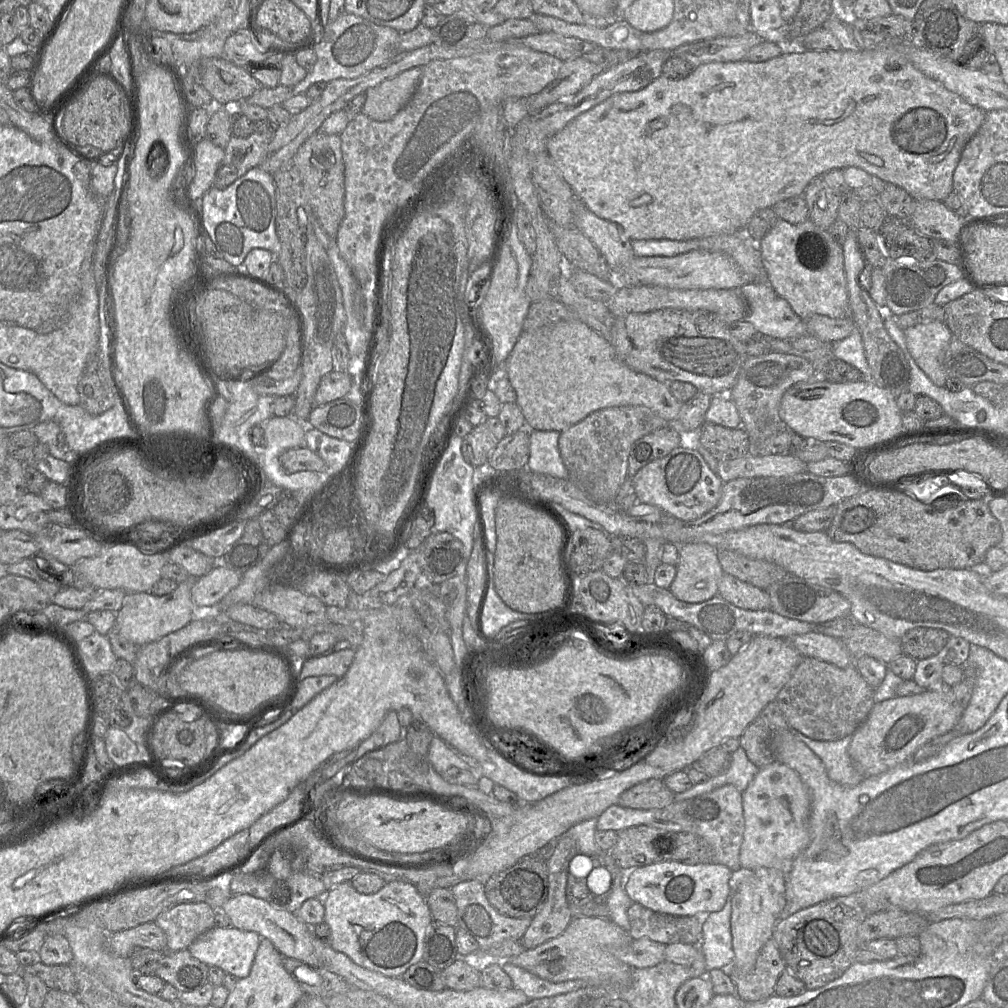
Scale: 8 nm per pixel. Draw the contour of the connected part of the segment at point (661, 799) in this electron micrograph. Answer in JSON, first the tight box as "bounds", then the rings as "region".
{"bounds":[618,779,674,809],"region":[[[663,779],[642,781],[625,790],[618,799],[618,804],[634,809],[663,808],[674,802],[674,792]]]}

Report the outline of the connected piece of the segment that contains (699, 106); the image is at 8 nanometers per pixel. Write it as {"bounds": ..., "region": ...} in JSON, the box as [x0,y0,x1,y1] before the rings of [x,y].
{"bounds":[546,47,986,241],"region":[[[894,47],[856,52],[795,48],[794,51],[785,51],[779,57],[760,63],[742,60],[701,64],[683,79],[671,80],[661,75],[641,90],[613,94],[569,122],[547,141],[546,149],[574,196],[598,217],[620,225],[631,241],[689,240],[719,234],[743,234],[758,210],[803,195],[813,179],[832,169],[859,167],[884,182],[903,188],[915,200],[943,202],[953,191],[953,174],[962,151],[982,125],[985,116],[986,111],[969,104],[941,82],[920,72]]]}

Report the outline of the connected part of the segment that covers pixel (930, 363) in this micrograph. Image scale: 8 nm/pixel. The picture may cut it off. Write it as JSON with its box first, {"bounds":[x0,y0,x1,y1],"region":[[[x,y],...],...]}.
{"bounds":[903,321,952,387],"region":[[[931,321],[903,331],[907,350],[913,360],[936,386],[945,387],[947,374],[943,369],[943,351],[952,339],[947,325]]]}

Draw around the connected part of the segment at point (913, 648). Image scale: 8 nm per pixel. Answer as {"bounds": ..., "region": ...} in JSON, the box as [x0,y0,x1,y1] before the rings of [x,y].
{"bounds":[901,628,950,661],"region":[[[914,628],[901,638],[902,652],[917,661],[942,655],[949,637],[950,634],[942,629]]]}

